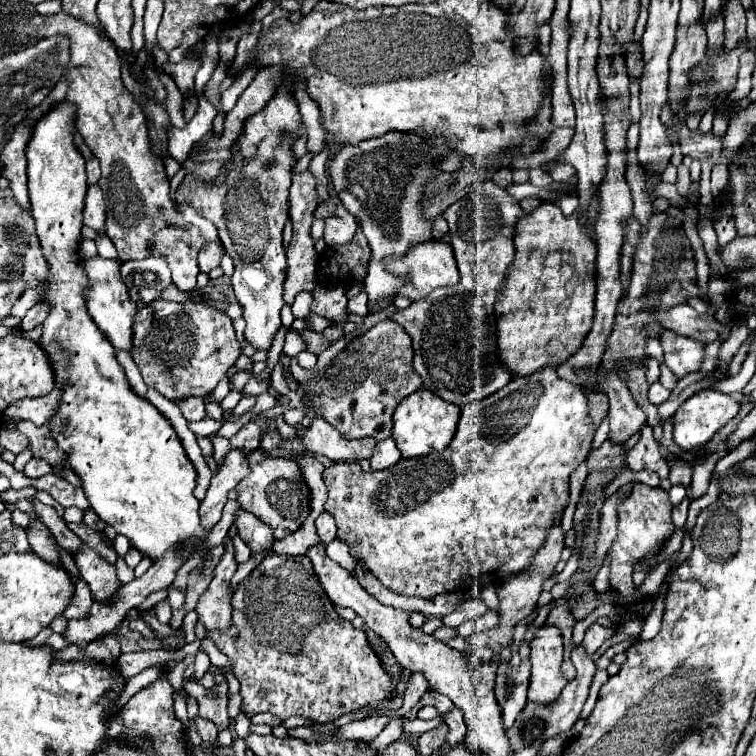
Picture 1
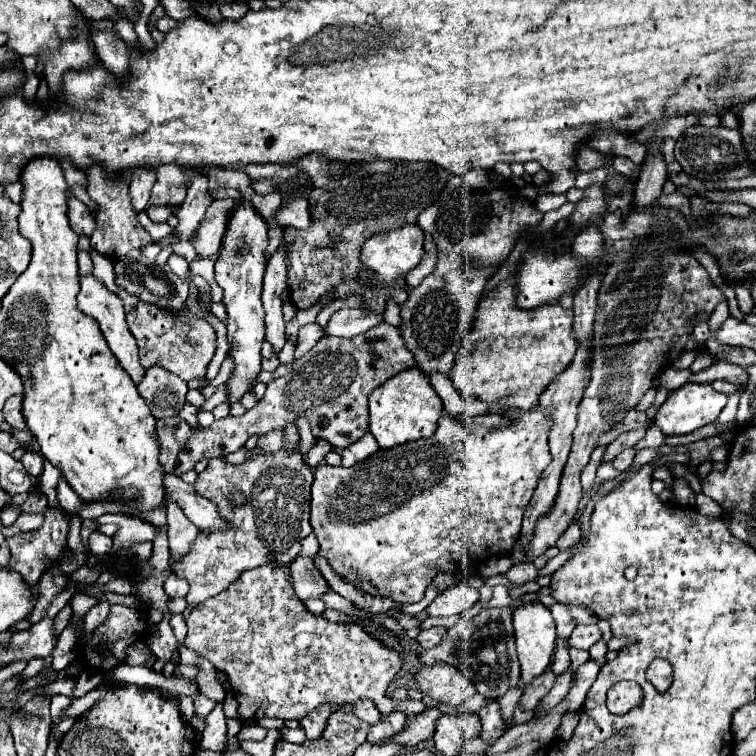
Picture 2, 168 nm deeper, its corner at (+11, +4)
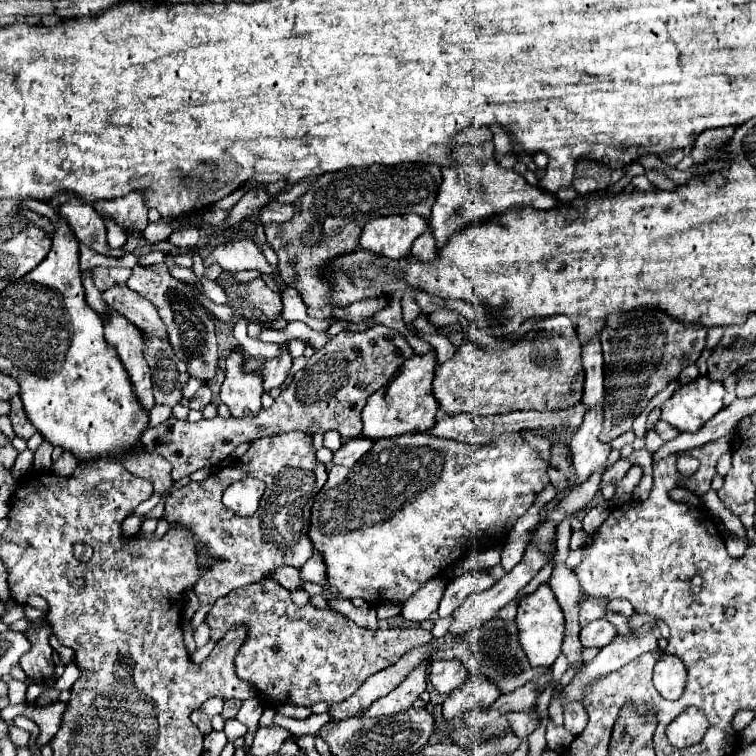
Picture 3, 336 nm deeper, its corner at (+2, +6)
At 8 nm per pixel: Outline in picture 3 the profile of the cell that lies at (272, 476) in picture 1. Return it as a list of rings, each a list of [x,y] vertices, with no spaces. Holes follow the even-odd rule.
[[[293,431],[293,433],[275,435],[275,437],[261,437],[261,439],[251,443],[249,451],[235,465],[223,467],[223,469],[211,473],[211,477],[207,477],[201,483],[191,481],[185,487],[175,489],[173,495],[169,495],[167,501],[165,501],[167,521],[171,525],[185,523],[185,527],[189,531],[193,531],[195,537],[207,545],[209,557],[211,557],[209,569],[203,573],[203,577],[193,587],[193,591],[201,599],[201,605],[215,603],[219,597],[225,597],[233,589],[245,587],[249,583],[257,583],[265,577],[265,573],[271,573],[273,569],[277,569],[281,565],[301,567],[313,555],[313,547],[309,545],[307,529],[309,529],[309,521],[311,521],[311,505],[313,505],[315,495],[319,493],[319,489],[323,487],[325,481],[327,481],[327,467],[315,459],[315,449],[313,449],[311,437],[305,435],[305,433]],[[245,477],[259,477],[267,483],[265,495],[261,499],[261,507],[251,517],[241,517],[241,515],[233,513],[221,501],[223,491],[231,483],[241,481]]]

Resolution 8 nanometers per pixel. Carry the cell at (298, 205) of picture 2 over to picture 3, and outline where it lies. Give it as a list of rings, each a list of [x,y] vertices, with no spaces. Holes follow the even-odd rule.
[[[269,203],[259,211],[261,223],[285,223],[293,217],[297,209],[293,205],[281,205],[281,203]]]

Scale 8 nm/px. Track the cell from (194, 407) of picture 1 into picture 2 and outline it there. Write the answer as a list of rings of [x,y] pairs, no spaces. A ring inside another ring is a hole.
[[[152,367],[146,371],[142,383],[138,385],[138,393],[146,399],[156,419],[166,419],[178,415],[184,407],[188,385],[170,371]]]

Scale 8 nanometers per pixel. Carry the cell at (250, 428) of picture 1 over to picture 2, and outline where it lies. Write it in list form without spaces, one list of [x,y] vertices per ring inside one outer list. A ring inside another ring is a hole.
[[[386,321],[372,327],[370,331],[362,333],[362,335],[352,337],[352,339],[324,335],[302,359],[298,359],[294,363],[294,369],[288,375],[270,381],[264,399],[258,401],[256,407],[246,411],[242,417],[228,415],[224,419],[216,419],[210,427],[206,427],[202,431],[192,431],[190,425],[178,415],[170,417],[170,419],[160,419],[156,423],[156,433],[160,439],[160,463],[164,463],[166,473],[184,475],[184,473],[192,471],[200,459],[226,457],[228,453],[242,449],[244,443],[248,441],[248,437],[264,435],[264,433],[274,431],[274,429],[284,429],[296,417],[308,417],[314,437],[328,441],[332,447],[344,449],[344,447],[356,443],[360,439],[360,435],[368,433],[368,425],[370,425],[370,421],[368,421],[368,397],[372,395],[372,391],[376,387],[380,387],[380,383],[386,383],[388,379],[392,379],[394,375],[398,375],[400,371],[406,371],[410,367],[416,367],[416,363],[412,361],[412,353],[404,347],[404,341],[400,339],[398,329]]]

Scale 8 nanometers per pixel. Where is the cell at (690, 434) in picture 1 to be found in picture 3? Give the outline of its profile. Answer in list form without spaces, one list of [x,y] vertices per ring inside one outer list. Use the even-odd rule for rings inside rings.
[[[697,377],[673,391],[661,405],[661,419],[679,431],[693,433],[723,409],[723,395],[725,387],[721,381]]]

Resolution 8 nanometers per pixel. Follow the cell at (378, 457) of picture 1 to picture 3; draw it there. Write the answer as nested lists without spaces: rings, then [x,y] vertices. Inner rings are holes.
[[[357,437],[357,439],[347,439],[343,441],[343,445],[333,453],[333,463],[335,465],[343,465],[343,467],[351,467],[359,461],[359,457],[363,453],[367,453],[371,449],[371,439],[365,437]]]

